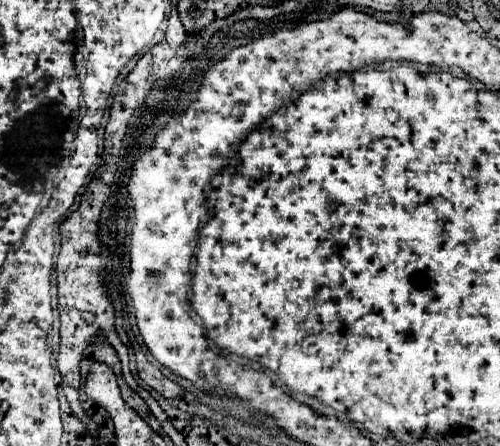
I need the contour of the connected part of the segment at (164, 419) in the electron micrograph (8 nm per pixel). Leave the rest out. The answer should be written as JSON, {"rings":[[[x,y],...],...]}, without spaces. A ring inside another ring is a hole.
{"rings":[[[144,389],[144,391],[138,391],[138,393],[140,393],[140,397],[142,397],[142,399],[148,403],[150,411],[154,413],[154,417],[156,417],[160,423],[168,423],[168,421],[170,421],[170,417],[168,417],[168,415],[162,411],[162,407],[160,407],[160,405],[158,405],[158,401],[156,401],[156,399],[150,395],[150,391],[146,391],[146,389]]]}

